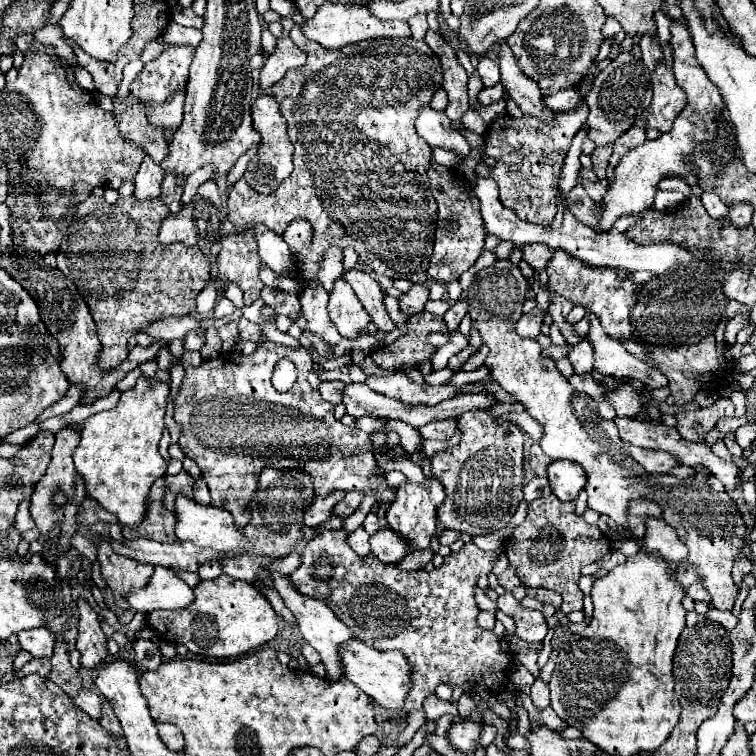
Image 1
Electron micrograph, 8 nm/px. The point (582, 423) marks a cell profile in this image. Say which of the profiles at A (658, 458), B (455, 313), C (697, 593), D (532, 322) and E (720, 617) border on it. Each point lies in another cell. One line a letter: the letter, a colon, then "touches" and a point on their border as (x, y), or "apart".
A: touches (638, 462)
B: touches (467, 304)
C: touches (706, 590)
D: touches (518, 334)
E: touches (718, 609)

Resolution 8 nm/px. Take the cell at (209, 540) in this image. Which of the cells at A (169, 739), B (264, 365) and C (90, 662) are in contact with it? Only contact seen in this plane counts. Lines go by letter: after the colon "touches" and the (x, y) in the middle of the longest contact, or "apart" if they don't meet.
A: apart
B: touches (230, 513)
C: apart

